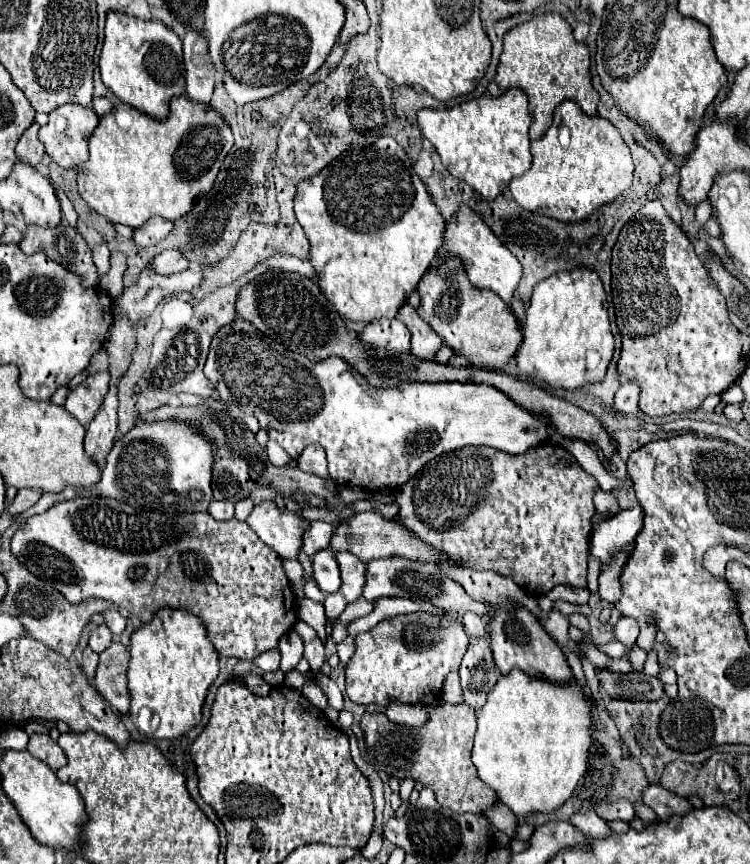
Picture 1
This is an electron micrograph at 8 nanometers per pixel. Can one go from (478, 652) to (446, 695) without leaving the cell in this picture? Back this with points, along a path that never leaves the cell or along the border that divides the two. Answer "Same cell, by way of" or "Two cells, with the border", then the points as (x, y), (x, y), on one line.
Two cells, with the border (458, 671), (460, 675), (460, 684), (464, 693), (464, 702)

